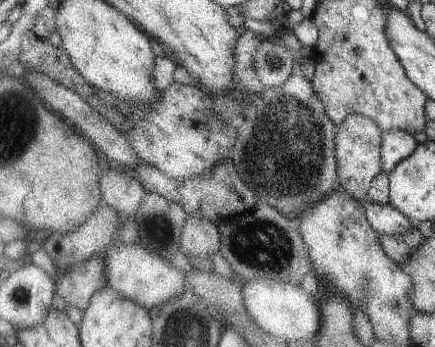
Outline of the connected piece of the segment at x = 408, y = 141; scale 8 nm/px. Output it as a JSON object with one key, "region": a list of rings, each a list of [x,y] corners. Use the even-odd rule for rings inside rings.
{"region":[[[403,130],[388,131],[384,139],[381,159],[386,173],[394,169],[402,159],[409,157],[419,145],[410,133]]]}

